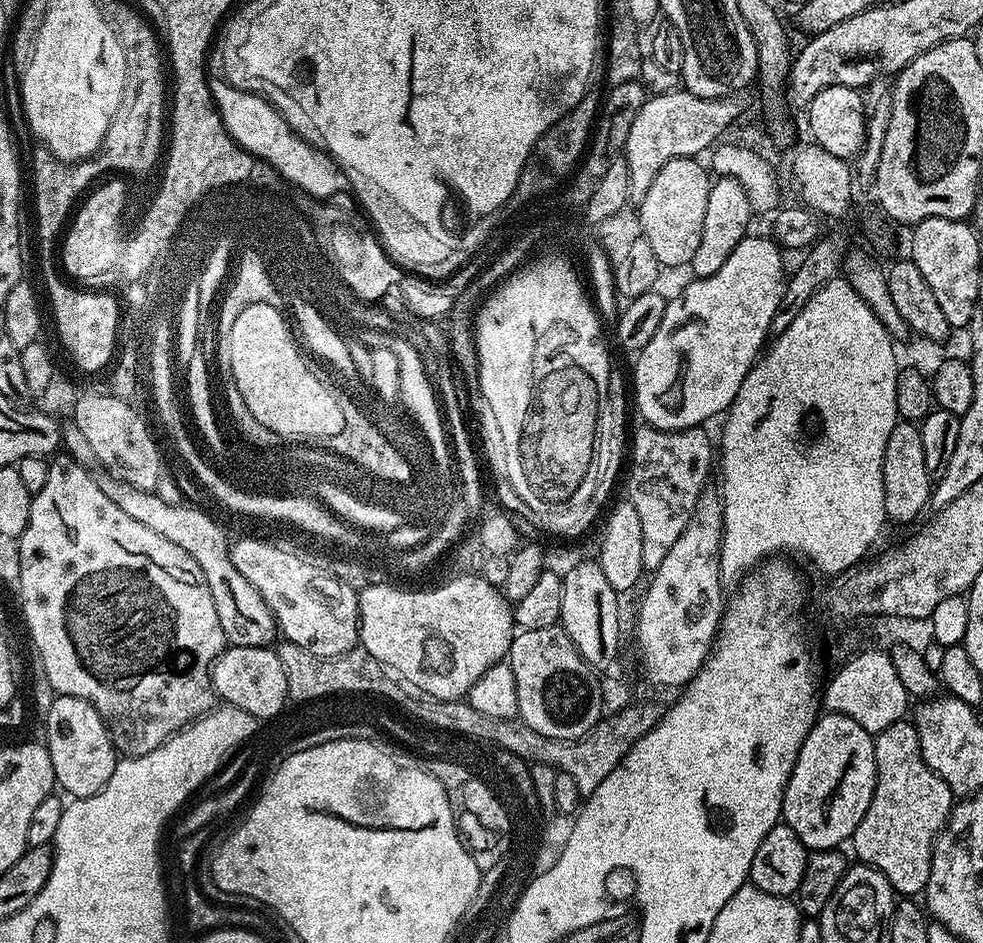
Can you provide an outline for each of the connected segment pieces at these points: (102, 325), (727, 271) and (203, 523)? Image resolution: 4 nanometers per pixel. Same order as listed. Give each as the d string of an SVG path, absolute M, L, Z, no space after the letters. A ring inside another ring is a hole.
M48 268L44 272L44 284L48 287L48 296L52 299L52 316L56 319L56 332L60 335L60 344L68 351L68 356L84 372L100 372L113 363L112 351L116 348L116 327L122 320L122 308L114 295L107 296L104 292L79 292L76 288L71 288L68 284L60 281L61 273Z
M745 236L717 272L692 278L696 280L690 281L676 297L668 300L662 322L658 322L658 330L654 330L654 338L650 338L635 357L636 408L647 427L663 432L698 428L707 425L711 416L727 413L736 401L742 382L769 339L774 310L778 310L786 287L785 253L775 240L764 236Z
M115 478L103 481L102 487L104 493L110 498L110 502L114 502L114 506L118 506L118 510L122 510L122 514L134 518L134 522L142 522L142 526L150 526L150 530L154 530L154 534L162 534L162 538L170 538L170 542L174 542L174 546L182 546L182 550L186 550L186 554L190 554L190 558L194 558L194 562L198 562L206 586L214 598L214 610L218 610L218 622L222 626L225 641L229 645L262 648L271 645L272 639L277 639L278 629L276 619L272 617L272 611L266 606L262 594L258 594L258 590L254 590L254 586L250 586L250 582L246 582L246 578L242 578L242 574L238 574L238 566L234 566L232 561L229 537L224 537L223 530L202 509L188 508L189 506L185 503L168 505L166 502L162 502L162 498L156 496L155 492L138 490Z

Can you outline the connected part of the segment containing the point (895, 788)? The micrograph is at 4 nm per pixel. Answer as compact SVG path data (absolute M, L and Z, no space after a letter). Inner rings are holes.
M907 719L875 733L874 762L874 794L862 822L852 831L850 847L856 851L855 859L859 863L877 868L887 878L893 893L916 898L923 893L930 878L932 847L952 813L954 797L950 786L926 766L915 723Z

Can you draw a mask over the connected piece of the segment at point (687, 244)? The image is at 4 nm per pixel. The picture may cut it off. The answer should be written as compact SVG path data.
M691 156L674 158L662 166L650 188L638 200L640 231L646 242L650 242L656 259L665 269L691 265L694 250L698 250L698 242L702 242L700 231L706 218L713 181L708 180L709 169L704 169L700 162Z

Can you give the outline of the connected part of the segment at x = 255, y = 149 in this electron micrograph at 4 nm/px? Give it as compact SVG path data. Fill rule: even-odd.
M213 79L210 84L212 90L212 101L216 104L218 114L224 123L224 129L232 135L232 141L235 144L248 151L251 156L256 156L259 160L263 160L283 179L297 189L300 186L308 188L308 193L317 201L328 200L331 196L336 196L339 192L348 192L350 185L348 176L340 169L339 160L335 160L328 152L321 152L315 148L310 142L302 139L295 130L282 118L282 114L273 104L266 102L262 98L258 98L249 92L238 90L234 86L230 86L224 80Z

